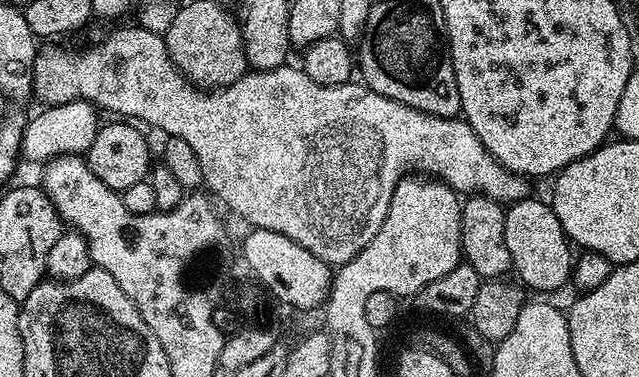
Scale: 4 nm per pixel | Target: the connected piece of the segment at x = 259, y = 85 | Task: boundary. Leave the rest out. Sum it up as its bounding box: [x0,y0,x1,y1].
[32,25,528,265]

